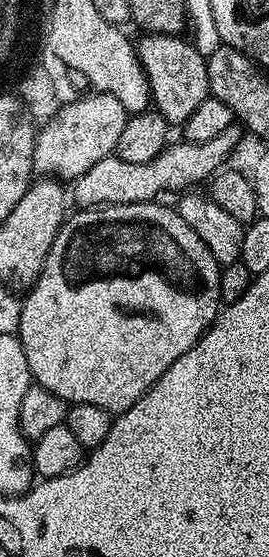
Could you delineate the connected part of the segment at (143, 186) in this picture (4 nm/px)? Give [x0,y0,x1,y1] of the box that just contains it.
[71,125,243,209]

